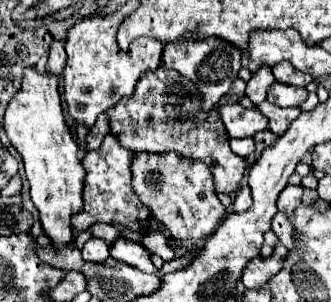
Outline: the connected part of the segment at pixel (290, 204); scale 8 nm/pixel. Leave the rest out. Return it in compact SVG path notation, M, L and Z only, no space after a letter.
M288 184L284 190L282 190L282 194L280 194L280 198L278 198L278 210L280 212L294 212L300 204L302 204L302 194L304 194L304 188L302 186L292 186L292 184Z

